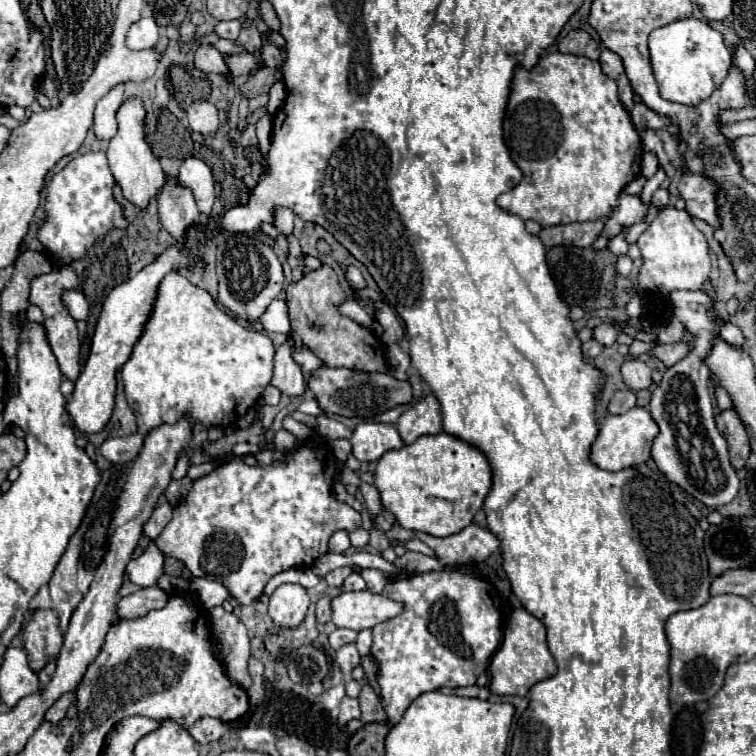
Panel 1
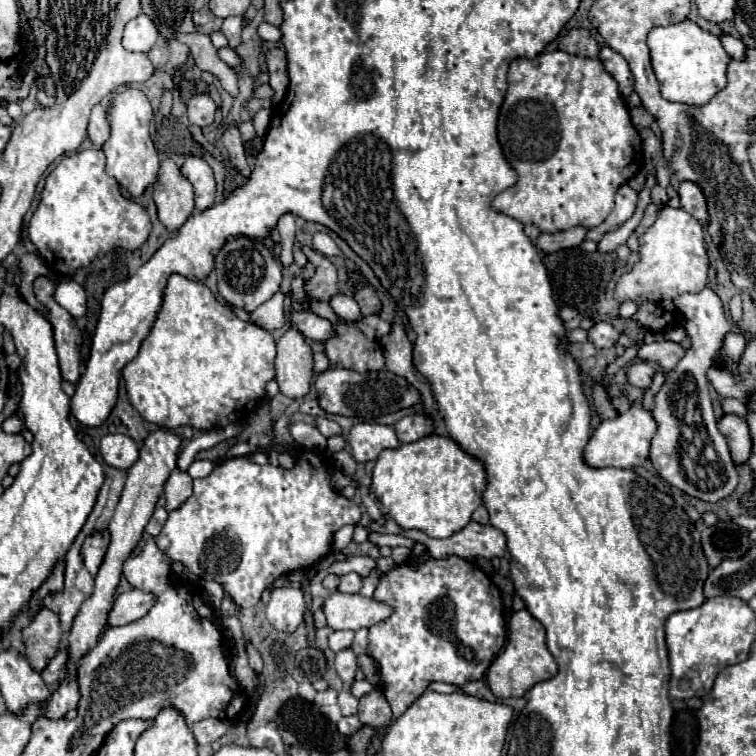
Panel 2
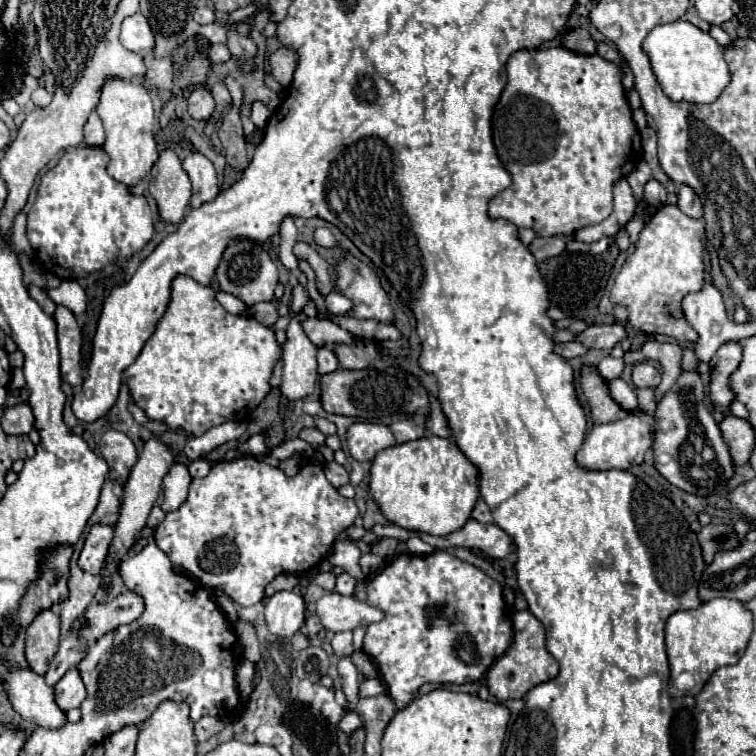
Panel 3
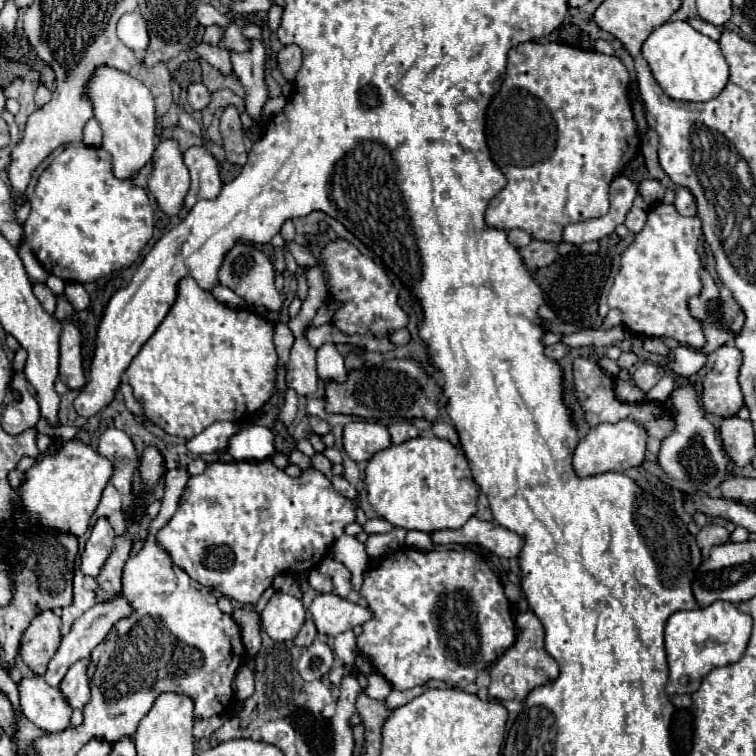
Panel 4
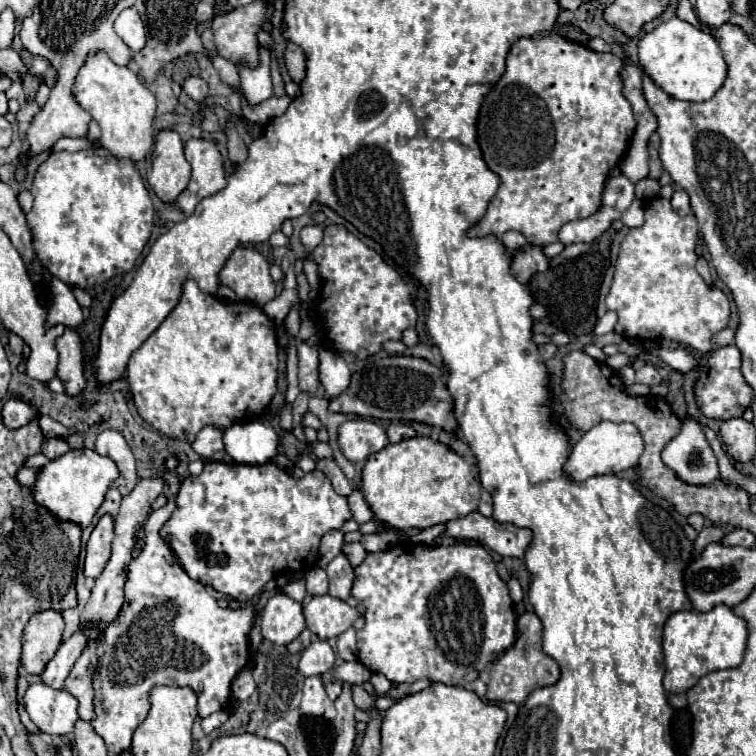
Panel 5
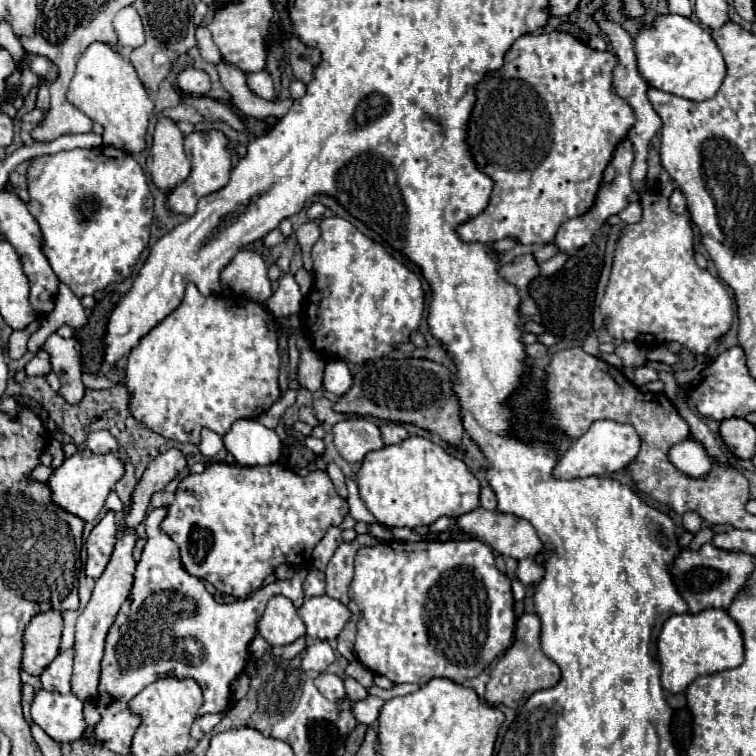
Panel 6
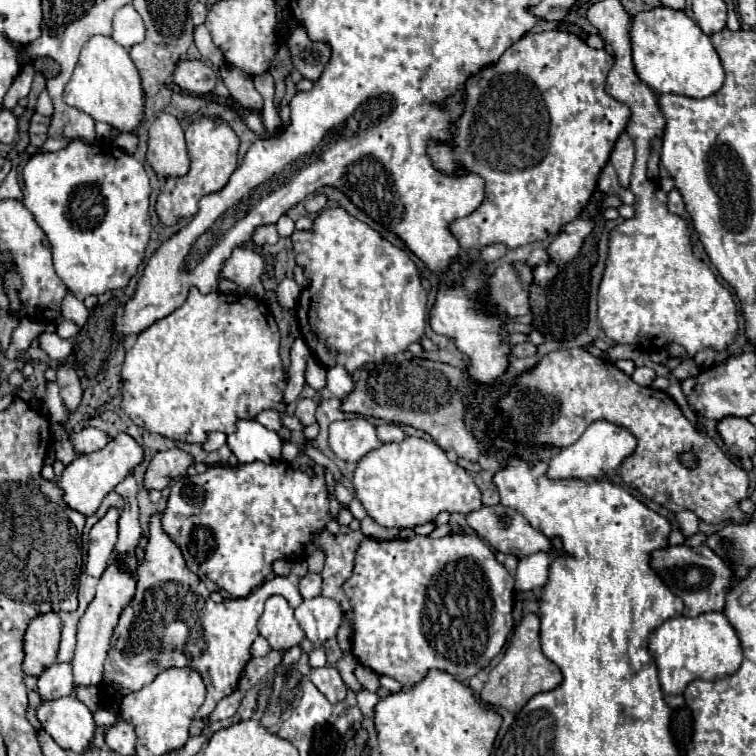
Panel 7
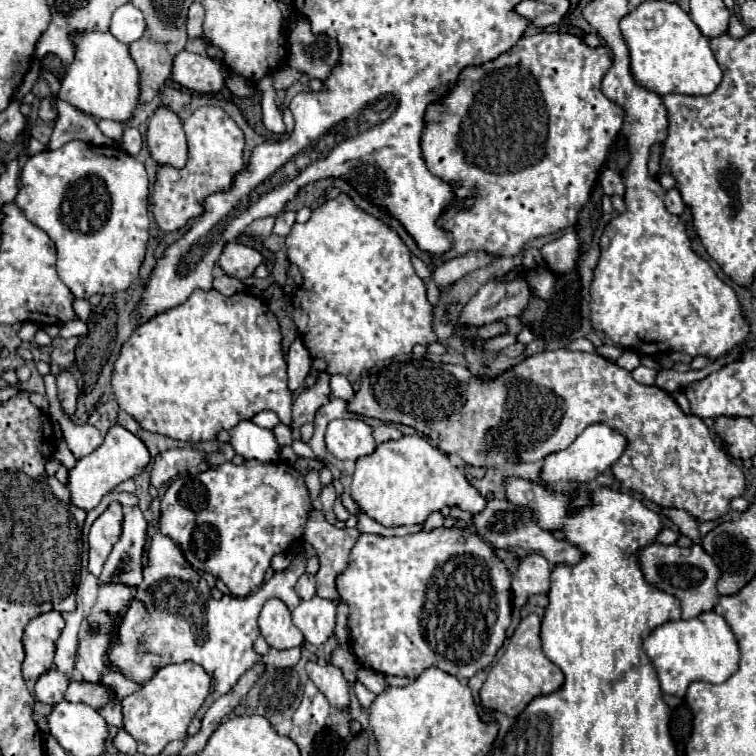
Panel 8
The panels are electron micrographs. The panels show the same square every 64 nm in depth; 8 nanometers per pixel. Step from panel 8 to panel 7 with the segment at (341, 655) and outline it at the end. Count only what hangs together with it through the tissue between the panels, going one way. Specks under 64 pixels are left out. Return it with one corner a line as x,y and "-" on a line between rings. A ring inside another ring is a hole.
344,654
344,656
338,660
338,672
340,672
344,684
346,684
352,692
360,692
360,690
362,690
360,682
356,680
356,676
354,676
354,672
352,672
356,664
358,664
358,662
356,662
356,658
354,658
352,654

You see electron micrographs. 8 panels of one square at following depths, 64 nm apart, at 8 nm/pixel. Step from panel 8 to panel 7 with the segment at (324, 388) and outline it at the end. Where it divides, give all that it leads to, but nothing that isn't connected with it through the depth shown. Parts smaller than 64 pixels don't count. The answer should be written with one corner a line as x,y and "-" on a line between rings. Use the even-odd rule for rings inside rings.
298,400
298,406
296,406
296,418
308,426
308,424
314,424
314,412
316,412
316,402
314,400

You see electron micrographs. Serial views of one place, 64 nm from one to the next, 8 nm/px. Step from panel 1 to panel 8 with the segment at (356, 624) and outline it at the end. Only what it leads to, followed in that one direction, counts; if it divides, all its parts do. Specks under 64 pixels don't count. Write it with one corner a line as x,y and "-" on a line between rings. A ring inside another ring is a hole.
320,596
302,600
292,612
292,622
302,630
306,642
314,646
324,644
334,634
336,604

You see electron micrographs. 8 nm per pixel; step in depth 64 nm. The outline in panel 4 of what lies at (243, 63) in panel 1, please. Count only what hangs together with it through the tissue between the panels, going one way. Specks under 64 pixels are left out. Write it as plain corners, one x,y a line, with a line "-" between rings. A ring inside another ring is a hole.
194,44
192,46
206,62
210,62
214,68
218,68
220,72
224,74
230,74
232,72
232,64
230,64
230,54
226,48
216,48
216,46
210,46
210,44

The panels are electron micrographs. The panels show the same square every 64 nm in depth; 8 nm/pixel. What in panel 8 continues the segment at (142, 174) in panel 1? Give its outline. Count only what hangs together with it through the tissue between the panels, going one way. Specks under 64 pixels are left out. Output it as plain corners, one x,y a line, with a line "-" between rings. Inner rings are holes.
90,32
74,36
74,42
76,58
66,70
58,96
98,120
110,118
116,122
128,122
138,106
140,96
138,68
128,54
128,46
120,44
110,32

